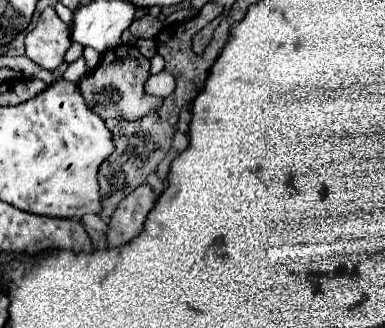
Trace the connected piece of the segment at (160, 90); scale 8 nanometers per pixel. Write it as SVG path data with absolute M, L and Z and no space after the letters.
M161 70L159 74L151 74L147 84L145 84L145 90L149 94L161 96L161 98L165 98L173 88L175 88L175 80L173 80L173 76L167 70Z

